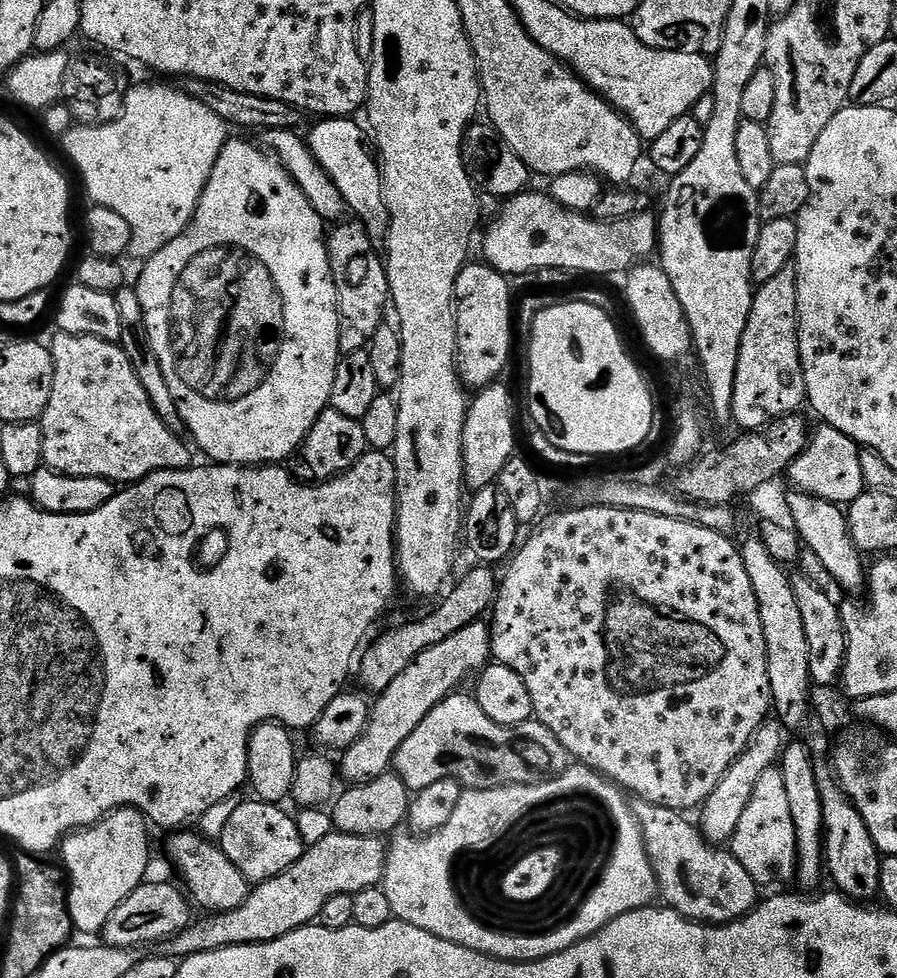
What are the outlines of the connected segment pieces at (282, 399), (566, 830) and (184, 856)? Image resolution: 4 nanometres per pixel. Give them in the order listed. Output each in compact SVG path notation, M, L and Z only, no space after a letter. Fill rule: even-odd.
M229 138L224 143L222 154L218 154L218 162L214 162L214 170L210 174L210 178L204 187L202 198L196 207L194 218L188 223L188 229L178 234L170 242L166 242L160 250L149 256L143 261L140 272L140 281L134 284L136 293L138 294L138 302L142 302L142 314L146 322L146 331L148 331L148 346L158 358L158 366L160 372L164 376L166 386L170 390L170 394L176 403L176 414L181 425L188 427L190 435L196 439L195 447L205 452L207 458L213 464L239 464L241 466L280 466L288 460L292 455L299 453L304 447L304 440L310 434L310 430L314 426L314 422L318 422L318 418L329 407L332 398L332 387L334 386L334 370L338 370L338 362L341 358L341 350L338 346L338 338L340 337L340 307L338 306L338 290L334 286L334 278L332 277L332 267L330 266L330 258L328 257L328 246L326 243L326 222L314 210L314 206L310 206L310 198L306 196L304 191L298 186L298 182L294 180L287 168L272 155L271 152L265 150L259 143L251 144L248 140L236 140Z
M569 766L560 775L552 777L551 780L542 780L538 784L505 784L502 788L465 791L458 802L458 810L454 810L450 822L446 822L442 830L423 838L416 834L397 835L397 840L388 844L388 861L384 867L382 887L386 899L390 902L393 917L410 926L418 926L418 930L426 930L446 942L454 942L463 948L493 956L496 960L541 960L574 946L587 936L602 931L611 920L616 920L635 908L647 908L657 899L656 875L644 849L640 823L632 813L629 801L624 799L626 798L621 789L611 780L605 780L600 773L583 766Z
M176 830L169 836L172 837L168 840L168 856L184 879L183 887L187 889L197 905L200 903L202 907L209 908L207 910L209 913L219 914L234 910L242 906L242 902L246 902L250 882L240 873L238 866L234 866L234 862L226 858L219 843L213 842L196 830Z

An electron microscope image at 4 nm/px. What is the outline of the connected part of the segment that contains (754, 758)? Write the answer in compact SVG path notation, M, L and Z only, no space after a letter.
M775 718L765 720L758 726L758 730L754 730L746 750L742 750L742 754L732 763L730 770L726 770L726 774L722 774L722 782L718 782L718 786L714 786L710 798L704 800L698 812L700 815L699 830L709 844L731 845L732 836L738 830L738 822L742 822L742 814L758 786L758 778L762 778L762 774L766 774L766 770L779 761L786 747L784 736L786 737L786 729L779 720Z

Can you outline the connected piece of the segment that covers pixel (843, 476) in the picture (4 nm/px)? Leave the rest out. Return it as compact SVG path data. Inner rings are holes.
M821 423L820 429L813 431L808 438L806 450L794 458L788 468L787 479L792 479L791 487L798 492L805 492L807 496L822 498L831 504L847 506L866 490L864 475L862 474L861 447L855 444L842 430L834 430L834 426Z

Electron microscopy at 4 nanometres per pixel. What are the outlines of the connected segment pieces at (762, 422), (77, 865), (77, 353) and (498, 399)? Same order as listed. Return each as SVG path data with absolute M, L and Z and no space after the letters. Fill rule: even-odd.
M789 266L783 268L780 273L774 278L770 278L770 282L759 285L755 289L752 297L752 309L750 310L750 322L746 322L746 334L742 334L742 350L738 350L738 374L734 374L734 406L732 407L732 419L738 425L741 424L741 429L744 430L759 430L773 424L778 418L783 416L793 415L797 411L796 408L806 400L804 391L804 371L802 370L802 362L800 361L800 339L798 338L798 322L796 315L798 314L798 286L796 285L796 270L795 267Z
M118 808L102 817L97 824L71 833L63 841L58 855L64 859L64 868L68 871L68 913L77 933L103 933L110 914L114 914L114 910L118 910L118 906L122 906L122 902L126 902L126 898L130 898L130 894L134 894L134 890L145 883L147 876L144 875L148 872L148 828L150 829L149 821L138 809Z
M57 331L56 337L50 343L50 351L52 353L52 365L54 366L54 378L52 379L52 393L50 394L50 402L46 406L44 415L40 417L38 423L42 430L42 454L44 455L44 464L52 468L61 476L81 476L82 478L106 478L111 480L117 486L127 486L129 484L137 484L142 478L146 478L155 472L165 472L166 470L182 470L183 468L193 467L192 460L193 449L183 444L175 435L173 429L166 426L166 422L162 422L162 418L154 410L154 406L150 402L150 398L146 394L146 390L142 390L142 382L138 382L138 374L134 374L134 366L130 366L130 358L126 358L126 354L121 350L119 344L111 344L102 338L94 338L93 336L79 336L78 334L66 334Z
M493 382L487 388L479 389L471 397L462 434L462 450L464 482L472 490L484 488L487 484L496 484L502 474L502 466L506 466L511 456L517 455L516 424L512 421L512 396L504 382Z

